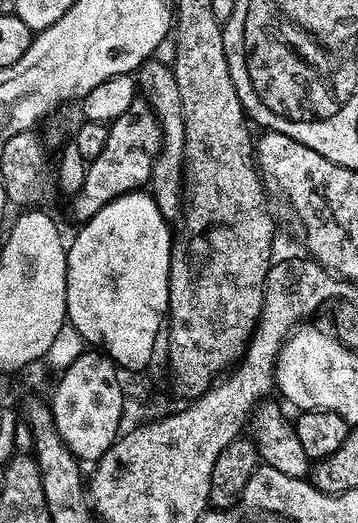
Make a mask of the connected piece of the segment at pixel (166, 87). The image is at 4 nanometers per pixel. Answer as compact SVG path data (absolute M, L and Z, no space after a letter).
M150 59L143 63L136 75L136 83L140 88L141 98L150 104L151 110L158 117L162 126L162 147L151 167L148 182L149 194L153 195L160 213L167 221L174 221L181 216L182 204L182 176L186 165L184 157L184 113L180 101L180 85L176 84L174 68L169 64L162 64L157 59Z

